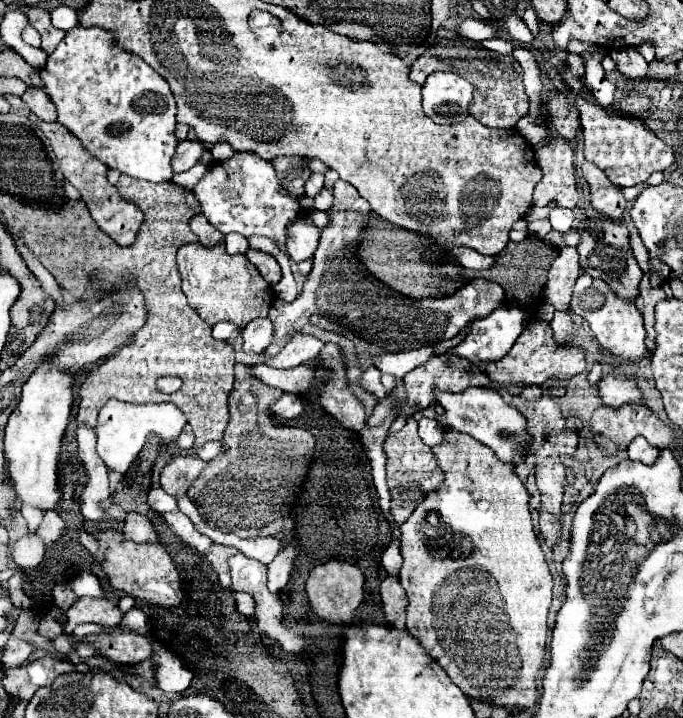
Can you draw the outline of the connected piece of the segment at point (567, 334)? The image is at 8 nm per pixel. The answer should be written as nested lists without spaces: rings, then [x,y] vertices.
[[[555,311],[555,317],[551,321],[551,327],[555,331],[555,339],[559,343],[569,343],[573,341],[573,331],[575,331],[575,323],[571,319],[571,313],[561,313],[561,311]]]

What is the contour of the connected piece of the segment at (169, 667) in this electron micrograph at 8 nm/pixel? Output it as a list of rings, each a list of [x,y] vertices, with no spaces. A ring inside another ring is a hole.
[[[153,653],[151,657],[155,661],[155,681],[157,687],[163,689],[165,693],[181,695],[193,679],[193,671],[173,653]]]

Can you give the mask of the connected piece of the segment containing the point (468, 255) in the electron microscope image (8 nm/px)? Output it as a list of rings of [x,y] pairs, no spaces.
[[[465,247],[455,249],[453,253],[459,257],[461,265],[467,267],[467,269],[489,269],[489,267],[495,265],[495,259],[493,257],[479,255],[477,251],[471,251],[471,249],[465,249]]]

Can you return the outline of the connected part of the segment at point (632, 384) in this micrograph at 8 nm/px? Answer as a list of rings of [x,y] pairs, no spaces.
[[[621,369],[607,371],[599,385],[599,399],[605,407],[621,407],[621,405],[647,405],[643,391],[637,385],[637,379],[631,373],[625,373]]]

